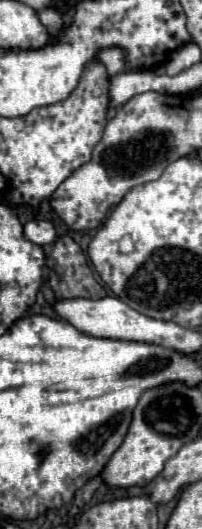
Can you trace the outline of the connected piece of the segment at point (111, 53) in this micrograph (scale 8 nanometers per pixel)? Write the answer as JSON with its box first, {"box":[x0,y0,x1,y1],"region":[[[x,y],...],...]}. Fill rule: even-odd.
{"box":[97,47,125,77],"region":[[[107,47],[107,49],[101,49],[97,53],[97,59],[107,67],[107,73],[109,77],[113,77],[115,73],[121,73],[125,71],[125,49],[123,47]]]}

